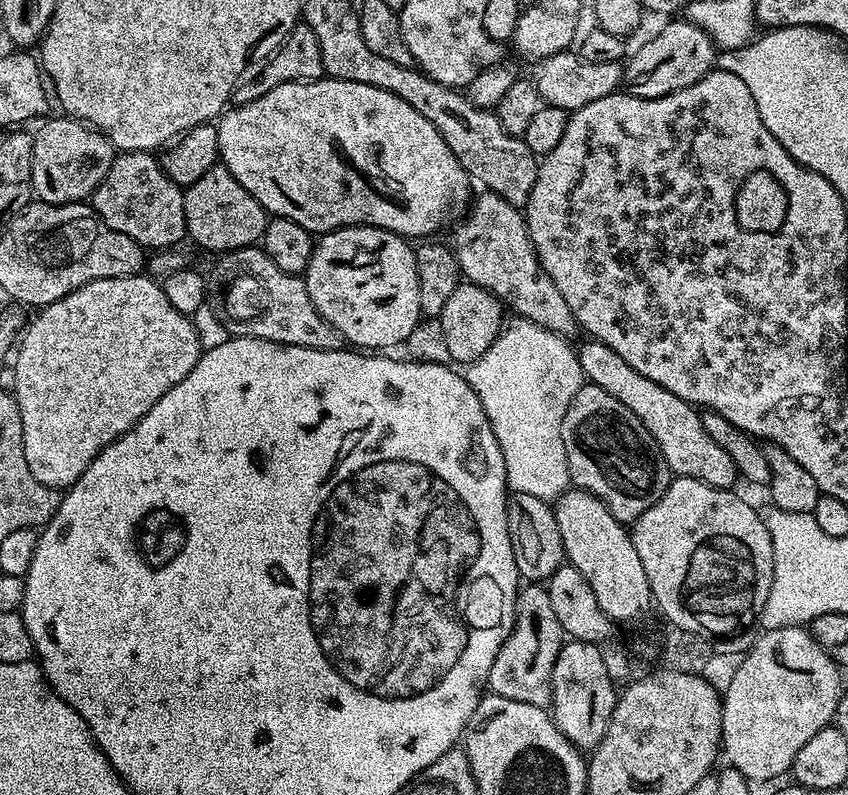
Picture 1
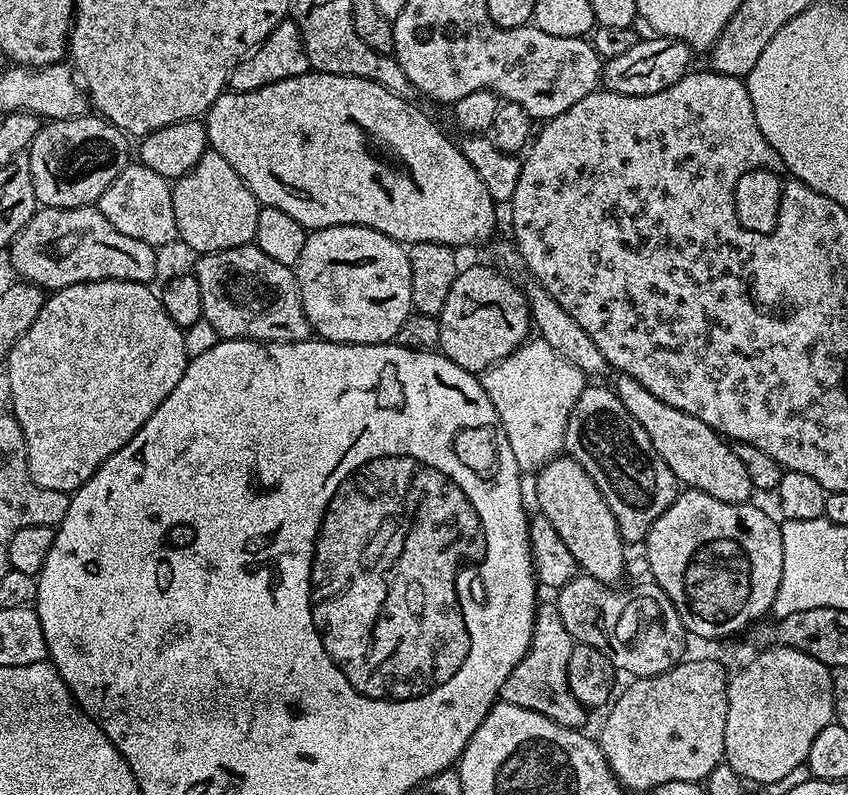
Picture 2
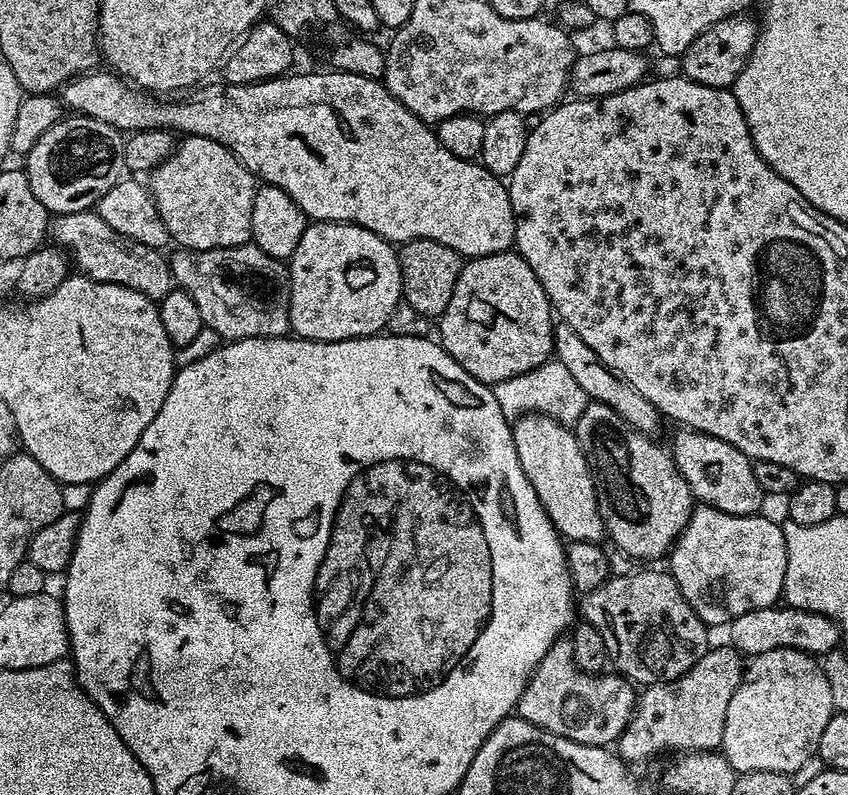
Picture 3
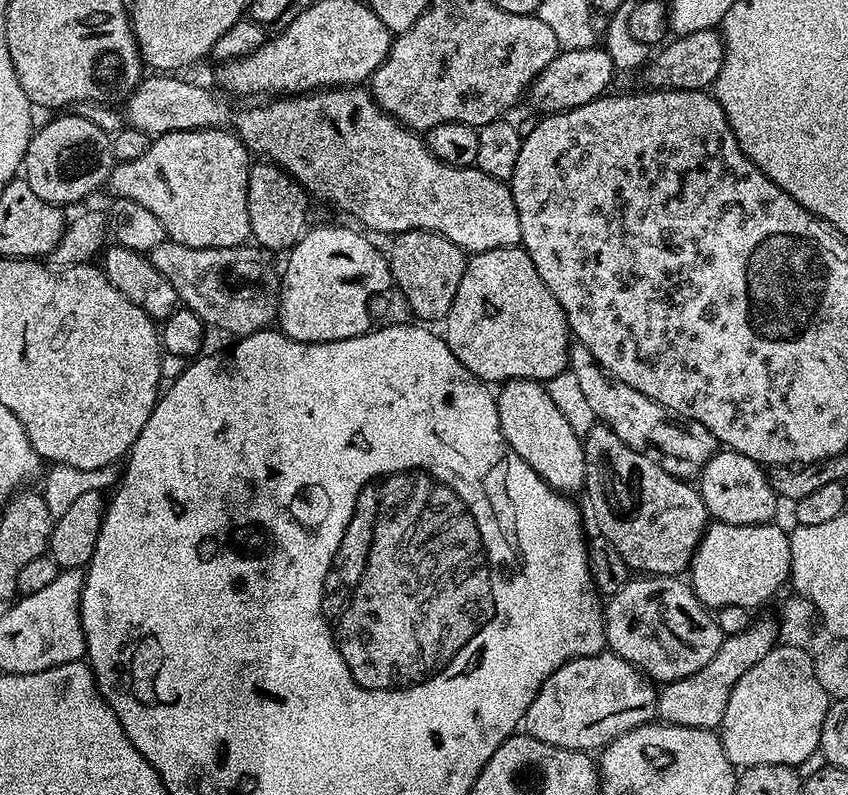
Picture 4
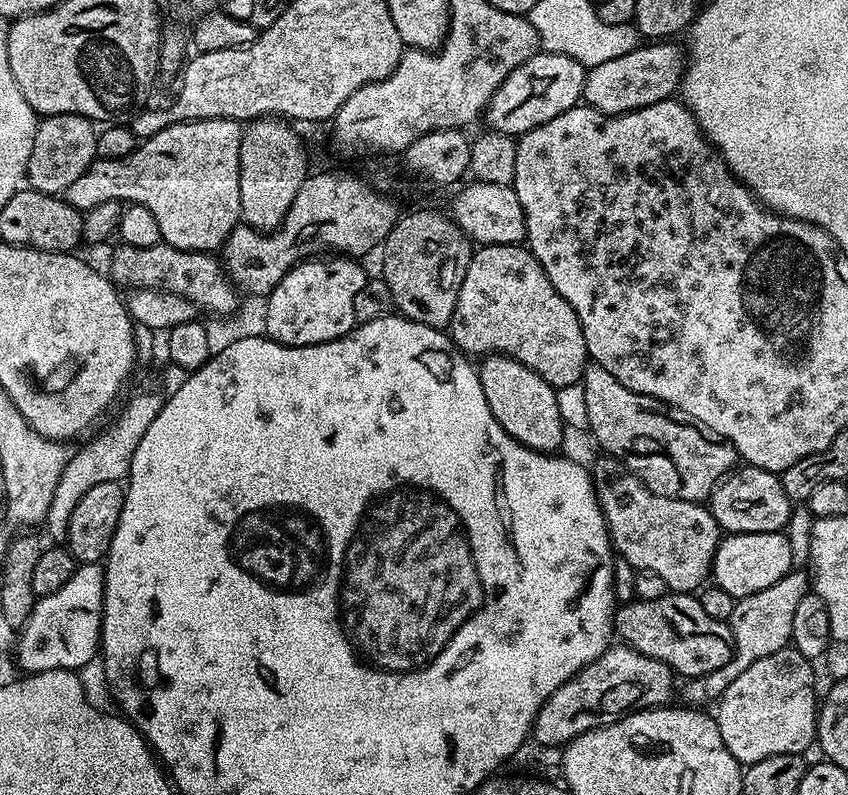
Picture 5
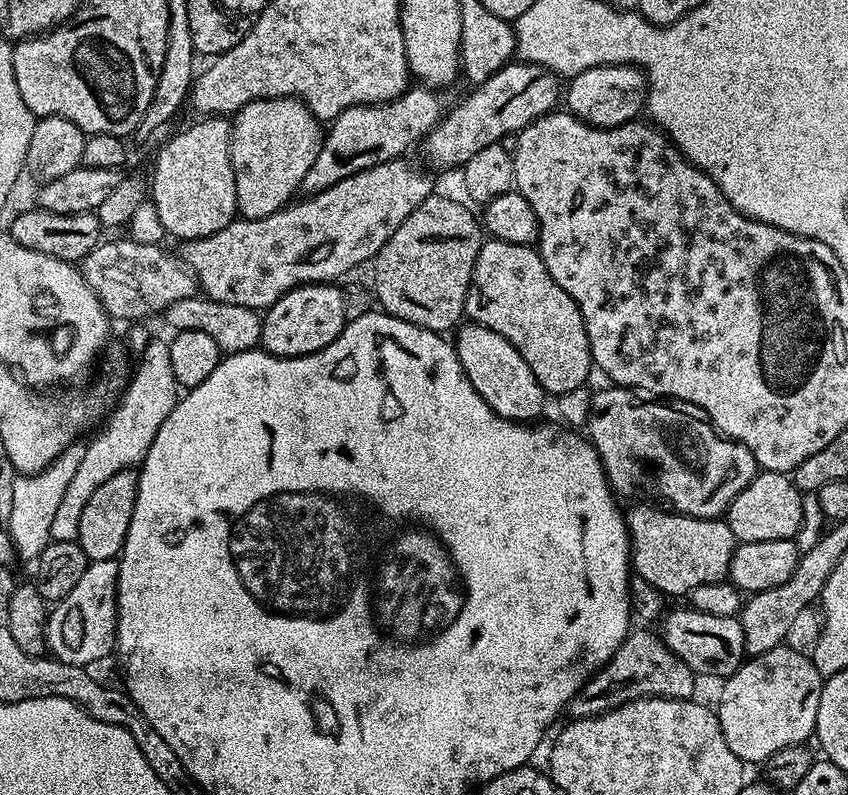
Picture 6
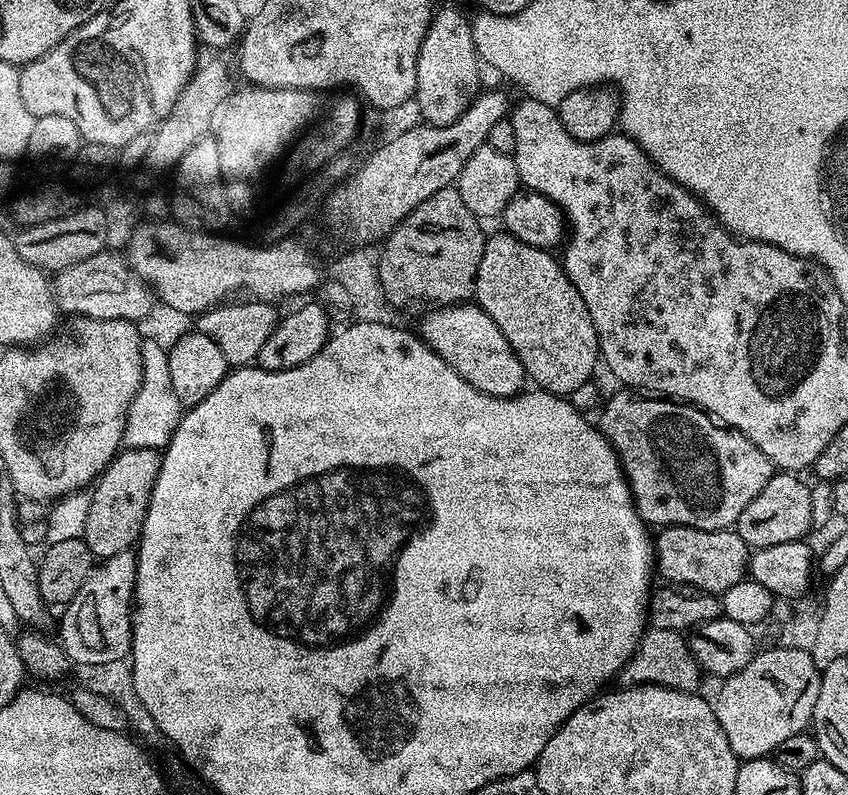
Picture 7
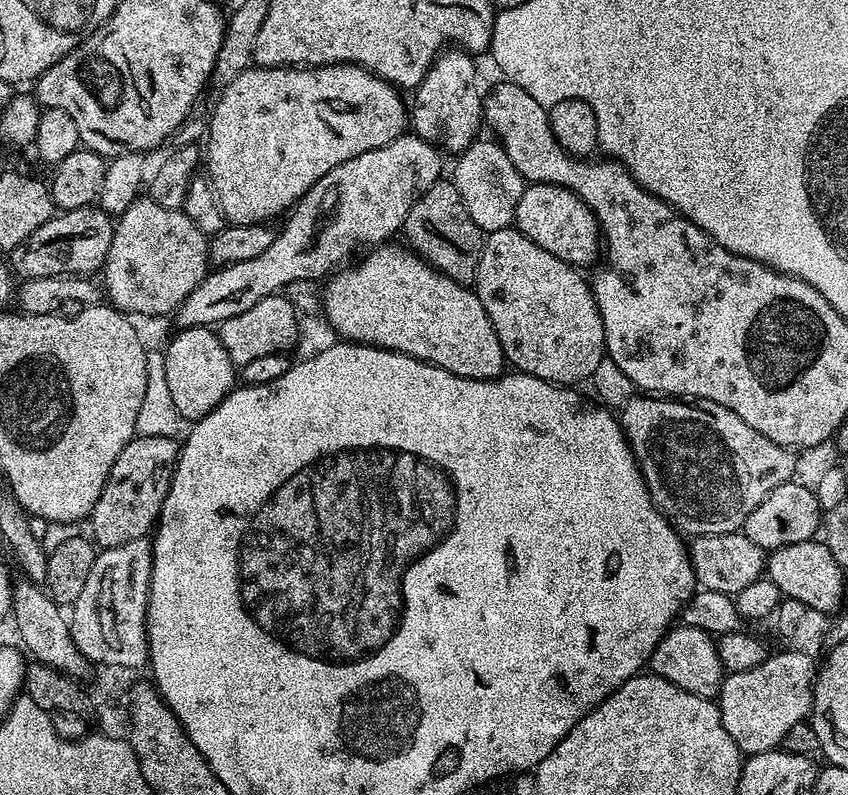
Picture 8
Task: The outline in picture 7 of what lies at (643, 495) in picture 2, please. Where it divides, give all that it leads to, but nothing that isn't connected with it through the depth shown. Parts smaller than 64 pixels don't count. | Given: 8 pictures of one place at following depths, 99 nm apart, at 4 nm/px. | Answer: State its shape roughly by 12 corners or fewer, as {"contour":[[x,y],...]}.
{"contour":[[685,524],[654,536],[654,568],[672,586],[723,594],[748,576],[734,530]]}

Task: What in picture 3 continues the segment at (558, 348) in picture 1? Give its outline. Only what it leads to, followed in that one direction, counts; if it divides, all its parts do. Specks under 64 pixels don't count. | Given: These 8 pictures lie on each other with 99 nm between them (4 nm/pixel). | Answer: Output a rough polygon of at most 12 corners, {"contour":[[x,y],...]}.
{"contour":[[554,358],[492,388],[505,418],[574,426],[589,398]]}

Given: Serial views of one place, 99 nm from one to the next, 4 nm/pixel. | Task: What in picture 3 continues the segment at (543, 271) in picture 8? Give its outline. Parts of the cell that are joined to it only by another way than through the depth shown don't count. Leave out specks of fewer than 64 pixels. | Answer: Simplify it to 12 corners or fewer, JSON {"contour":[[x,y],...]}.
{"contour":[[515,250],[469,259],[440,345],[489,386],[553,359],[554,313]]}

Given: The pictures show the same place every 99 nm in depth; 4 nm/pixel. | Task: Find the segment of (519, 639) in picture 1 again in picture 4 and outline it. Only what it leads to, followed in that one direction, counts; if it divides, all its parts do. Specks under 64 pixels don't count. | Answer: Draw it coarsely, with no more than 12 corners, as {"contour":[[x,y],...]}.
{"contour":[[611,650],[542,682],[522,728],[602,750],[649,723],[658,688]]}

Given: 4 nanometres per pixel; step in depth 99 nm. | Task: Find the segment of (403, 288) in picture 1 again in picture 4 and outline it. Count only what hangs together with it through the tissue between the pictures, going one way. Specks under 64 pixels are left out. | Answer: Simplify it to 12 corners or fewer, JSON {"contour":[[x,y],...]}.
{"contour":[[309,227],[279,273],[279,331],[362,336],[393,283],[363,231]]}

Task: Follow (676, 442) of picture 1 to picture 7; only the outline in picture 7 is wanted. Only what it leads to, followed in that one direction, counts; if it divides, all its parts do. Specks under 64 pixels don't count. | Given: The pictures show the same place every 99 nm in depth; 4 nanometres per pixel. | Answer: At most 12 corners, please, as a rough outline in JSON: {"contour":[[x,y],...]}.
{"contour":[[777,471],[734,531],[749,549],[804,540],[811,490]]}

